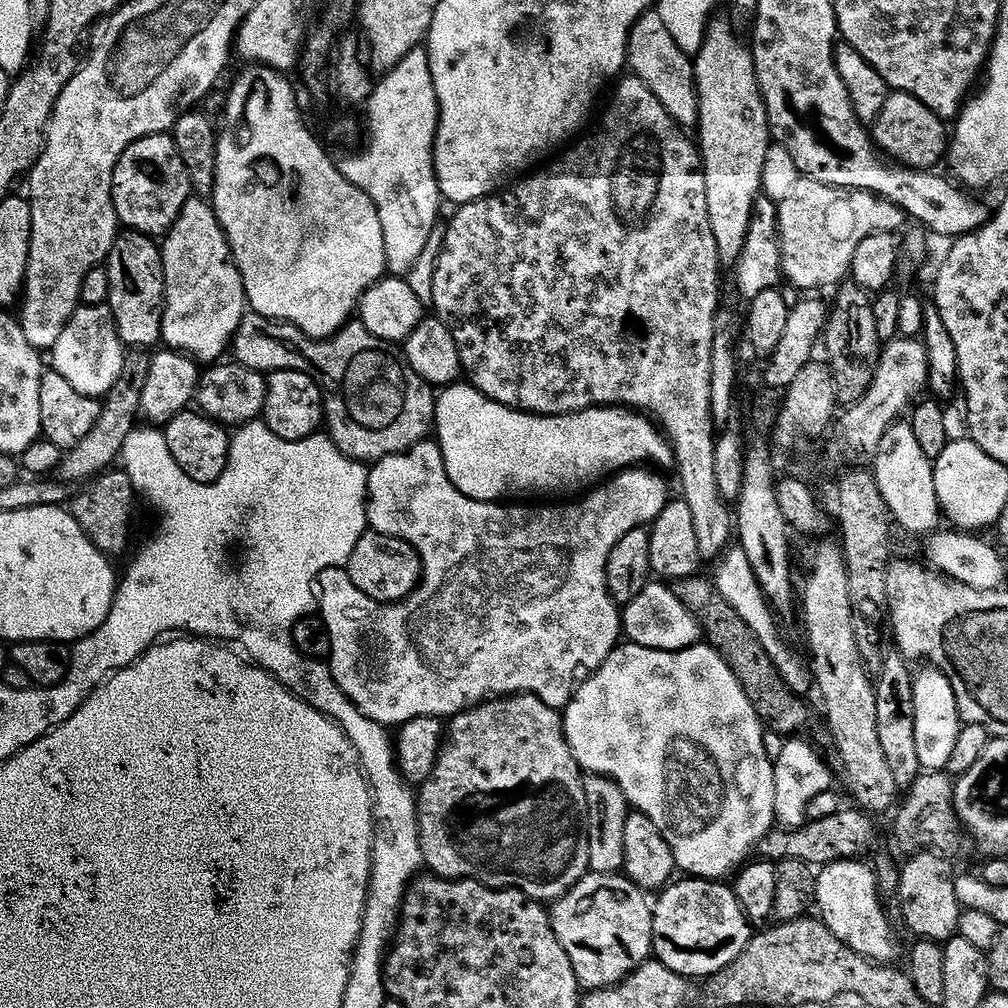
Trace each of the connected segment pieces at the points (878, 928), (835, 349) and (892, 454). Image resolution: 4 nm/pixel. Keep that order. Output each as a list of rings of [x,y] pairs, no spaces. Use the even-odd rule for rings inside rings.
[[[840,859],[823,864],[816,872],[814,906],[818,916],[836,938],[873,963],[891,963],[896,942],[882,908],[875,869],[863,859]]]
[[[851,282],[841,283],[835,292],[836,297],[833,298],[832,304],[830,300],[830,307],[826,312],[822,348],[824,344],[824,352],[828,355],[826,363],[832,372],[836,403],[840,406],[847,406],[853,404],[862,394],[866,394],[874,378],[882,341],[878,338],[869,293]]]
[[[908,423],[891,424],[886,434],[882,434],[882,442],[878,442],[870,460],[870,471],[878,482],[878,490],[882,490],[889,517],[895,523],[897,520],[908,532],[931,533],[939,525],[936,523],[942,520],[939,500],[934,490],[933,461],[922,454],[917,440],[914,439],[914,430],[910,430]]]

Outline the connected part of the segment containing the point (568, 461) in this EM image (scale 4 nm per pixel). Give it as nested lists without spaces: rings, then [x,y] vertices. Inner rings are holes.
[[[467,382],[445,384],[436,392],[434,439],[442,450],[444,469],[450,482],[470,498],[493,502],[519,497],[516,496],[519,492],[540,496],[536,498],[552,498],[555,492],[579,493],[625,468],[645,462],[671,465],[674,460],[668,437],[639,410],[623,406],[593,406],[581,412],[564,412],[560,416],[537,416],[534,412],[520,412],[517,408],[494,402]]]

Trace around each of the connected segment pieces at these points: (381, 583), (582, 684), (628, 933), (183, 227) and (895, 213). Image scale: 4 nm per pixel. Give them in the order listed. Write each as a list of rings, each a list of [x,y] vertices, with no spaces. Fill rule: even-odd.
[[[365,530],[358,538],[358,542],[354,542],[354,550],[350,550],[350,558],[346,565],[350,582],[354,582],[354,586],[372,600],[381,602],[403,600],[420,583],[421,553],[417,549],[415,552],[400,536],[372,531]]]
[[[620,642],[597,668],[591,669],[585,676],[588,677],[585,680],[583,677],[573,687],[572,696],[562,709],[564,740],[570,746],[570,754],[581,770],[588,774],[611,776],[615,780],[622,794],[627,796],[629,805],[635,811],[646,814],[646,818],[650,818],[650,822],[658,826],[662,838],[666,838],[674,854],[676,868],[684,871],[681,873],[692,878],[724,878],[728,871],[731,873],[739,869],[749,859],[756,843],[772,829],[776,815],[772,760],[770,752],[768,756],[767,750],[764,749],[766,728],[754,706],[750,706],[750,698],[746,698],[744,687],[738,682],[738,678],[734,678],[730,666],[726,666],[724,659],[707,642],[697,642],[678,650],[658,650],[631,642]]]
[[[589,870],[557,900],[551,901],[550,923],[554,930],[554,938],[562,942],[562,950],[566,950],[570,966],[574,966],[577,985],[589,990],[617,984],[642,961],[649,959],[652,952],[652,904],[644,896],[647,896],[645,889],[639,888],[635,882],[620,872]]]
[[[189,198],[182,206],[178,218],[168,227],[160,244],[160,257],[164,267],[164,313],[160,323],[160,340],[177,352],[186,352],[197,362],[216,362],[223,352],[229,351],[238,322],[244,317],[246,301],[240,272],[232,261],[232,251],[211,203],[204,198]]]
[[[803,174],[791,194],[777,203],[776,217],[780,235],[780,271],[783,279],[796,288],[839,285],[849,275],[850,258],[854,258],[854,250],[866,234],[896,234],[906,224],[904,211],[885,196],[875,196],[861,188],[839,188]]]

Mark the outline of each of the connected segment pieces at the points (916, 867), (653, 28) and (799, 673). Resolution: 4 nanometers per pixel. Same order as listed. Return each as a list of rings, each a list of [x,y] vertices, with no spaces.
[[[931,850],[913,852],[905,864],[899,865],[900,881],[894,899],[900,903],[900,916],[904,924],[913,932],[913,937],[922,940],[943,942],[957,935],[956,923],[962,907],[955,897],[954,884],[957,877],[948,865],[949,857]]]
[[[651,8],[641,12],[632,24],[627,36],[625,63],[633,75],[642,78],[646,86],[650,87],[651,93],[662,102],[662,106],[665,106],[677,124],[695,125],[697,98],[696,84],[693,82],[692,60],[689,53],[682,51],[674,42],[657,9]]]
[[[739,546],[729,547],[719,562],[715,565],[716,574],[712,576],[716,588],[722,594],[726,602],[738,611],[738,616],[742,618],[742,622],[746,622],[746,626],[750,626],[750,630],[754,630],[756,637],[762,642],[762,646],[766,650],[766,654],[770,654],[772,665],[779,670],[780,676],[784,679],[784,685],[791,688],[797,694],[807,693],[810,688],[810,676],[800,665],[800,660],[780,641],[780,636],[776,633],[776,622],[774,613],[761,592],[761,588],[754,578],[754,572],[750,569],[750,562],[746,559],[746,554]]]

